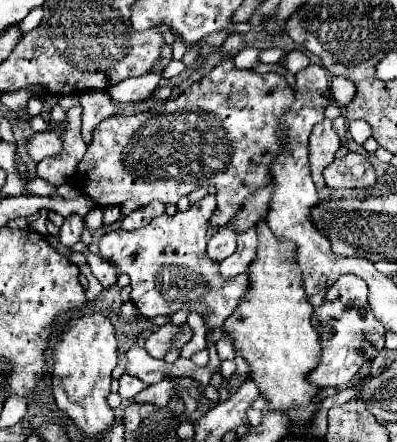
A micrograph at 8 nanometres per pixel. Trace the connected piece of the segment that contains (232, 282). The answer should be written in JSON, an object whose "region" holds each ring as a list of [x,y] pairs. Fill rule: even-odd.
{"region":[[[207,195],[193,203],[189,211],[177,211],[175,215],[163,213],[141,229],[109,231],[101,237],[101,257],[131,277],[131,301],[143,317],[153,319],[183,309],[207,315],[209,327],[219,327],[239,307],[243,295],[249,291],[249,275],[241,273],[233,279],[225,279],[219,271],[219,261],[207,255],[209,217],[215,207],[215,197]]]}

